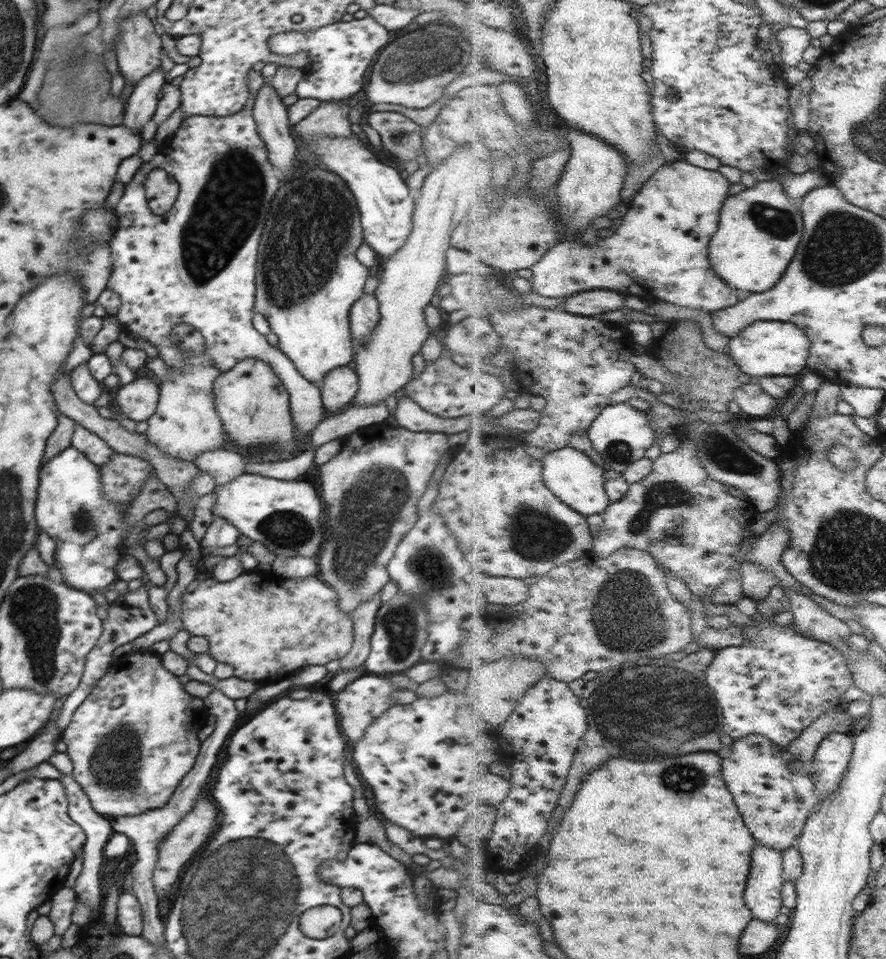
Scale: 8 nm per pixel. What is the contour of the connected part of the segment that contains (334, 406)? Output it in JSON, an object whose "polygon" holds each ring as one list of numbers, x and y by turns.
{"polygon":[[344,366,331,371,320,387,324,408,330,412,344,408,356,396,358,387,359,378,354,369]]}

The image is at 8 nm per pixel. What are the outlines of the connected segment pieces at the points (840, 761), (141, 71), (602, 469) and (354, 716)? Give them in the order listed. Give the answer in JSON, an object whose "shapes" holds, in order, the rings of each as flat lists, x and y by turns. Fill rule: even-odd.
{"shapes":[[[833,733,822,742,811,765,822,798,830,797,842,787,854,753,854,733]],[[145,12,128,16,119,23,116,56,119,72,126,82,137,83,162,64,162,40,154,29,154,20]],[[570,445,547,453,543,462,544,480,548,488,551,488,554,494,558,494,566,504,570,504,574,511,591,517,592,515,604,516,609,510,612,502,606,492,606,478,604,478,607,467,599,458,592,457,582,449]],[[361,672,356,679,348,683,336,698,335,710,338,716,340,728,350,739,351,744,358,743,366,733,368,726,372,725,387,709,396,705,396,700,392,697,394,692,405,690,403,687,395,686,385,676,368,674]]]}

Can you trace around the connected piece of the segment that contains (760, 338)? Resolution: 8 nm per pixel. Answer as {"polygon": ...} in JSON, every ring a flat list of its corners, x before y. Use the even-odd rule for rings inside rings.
{"polygon":[[766,320,749,326,730,342,731,354,742,371,750,374,755,380,764,376,794,376,809,366,812,339,810,335,793,322]]}

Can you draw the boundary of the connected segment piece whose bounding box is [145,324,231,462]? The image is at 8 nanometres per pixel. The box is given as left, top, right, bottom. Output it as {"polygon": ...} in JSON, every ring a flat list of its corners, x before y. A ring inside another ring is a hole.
{"polygon":[[176,324,170,332,170,339,178,347,185,358,185,364,175,370,170,367,166,380,162,380,159,386,158,406,152,416,146,422,148,430,146,437,150,443,156,445,160,451,176,459,196,462,200,453,222,448,231,448,230,438,224,432,224,426,218,411,216,410,214,396,214,379,220,372,215,370,209,359,205,356,206,342,203,334,188,324]]}

